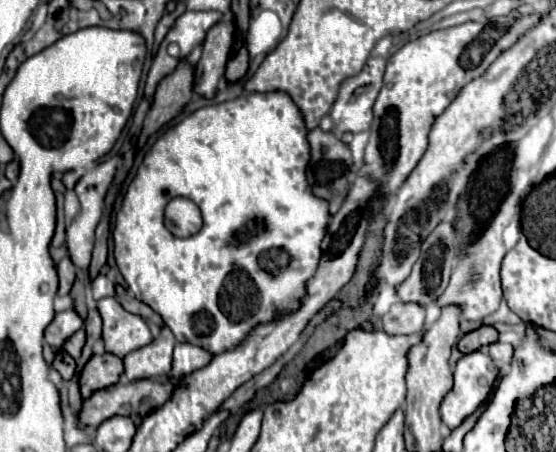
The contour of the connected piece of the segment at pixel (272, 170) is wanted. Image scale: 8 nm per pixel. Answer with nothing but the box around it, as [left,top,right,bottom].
[113,91,331,355]

